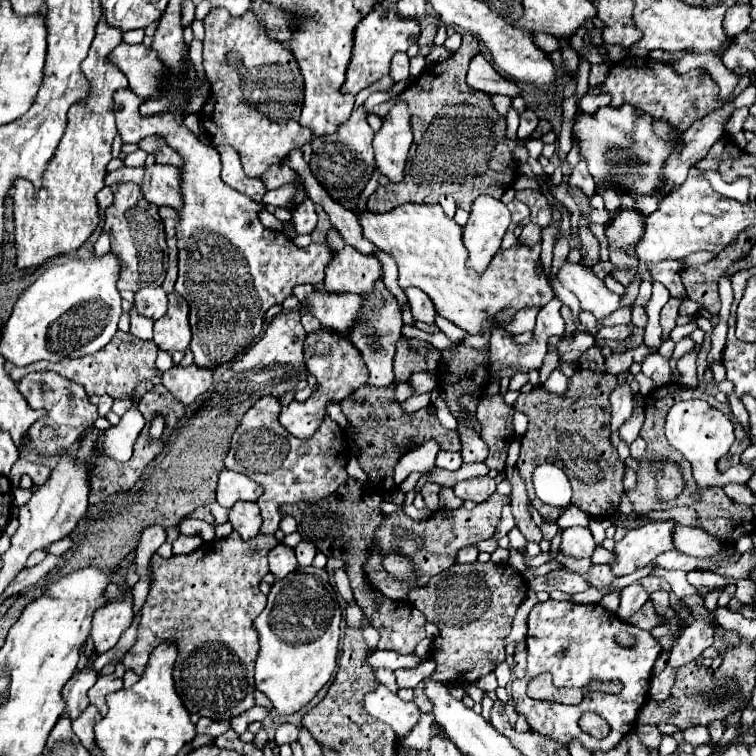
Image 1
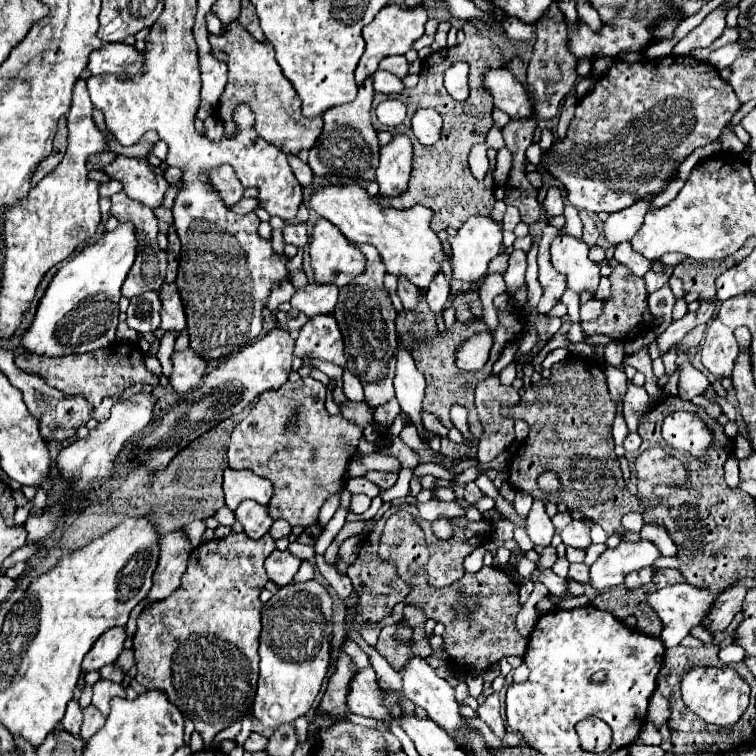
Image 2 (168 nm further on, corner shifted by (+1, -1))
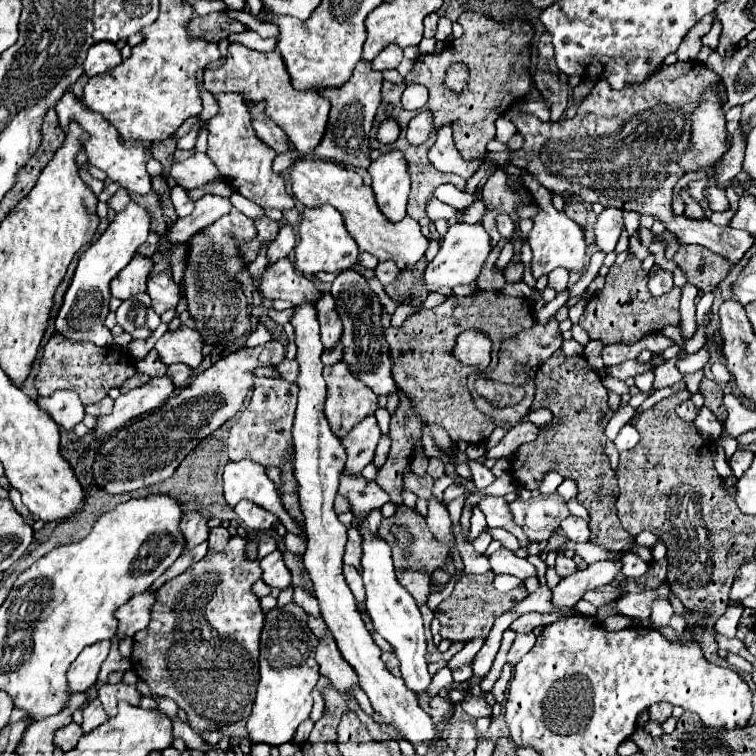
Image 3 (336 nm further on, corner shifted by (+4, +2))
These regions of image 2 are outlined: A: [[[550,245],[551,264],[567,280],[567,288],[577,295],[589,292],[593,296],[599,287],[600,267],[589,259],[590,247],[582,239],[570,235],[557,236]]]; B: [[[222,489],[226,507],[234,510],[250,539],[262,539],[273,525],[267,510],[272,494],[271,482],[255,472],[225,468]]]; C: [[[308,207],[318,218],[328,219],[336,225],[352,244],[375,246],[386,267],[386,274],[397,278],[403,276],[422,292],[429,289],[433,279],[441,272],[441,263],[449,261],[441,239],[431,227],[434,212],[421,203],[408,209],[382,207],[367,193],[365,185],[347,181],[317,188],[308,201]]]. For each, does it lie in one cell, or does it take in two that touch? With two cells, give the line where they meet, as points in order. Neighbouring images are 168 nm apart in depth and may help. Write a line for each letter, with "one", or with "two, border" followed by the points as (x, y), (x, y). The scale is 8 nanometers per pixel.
A: one
B: two, border (266, 506), (254, 500), (246, 499), (233, 509)
C: one

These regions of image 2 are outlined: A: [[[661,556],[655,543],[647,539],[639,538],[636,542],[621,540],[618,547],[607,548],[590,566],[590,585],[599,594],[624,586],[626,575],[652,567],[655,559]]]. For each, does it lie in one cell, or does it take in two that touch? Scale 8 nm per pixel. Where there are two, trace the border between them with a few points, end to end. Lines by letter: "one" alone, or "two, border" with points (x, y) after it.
A: one

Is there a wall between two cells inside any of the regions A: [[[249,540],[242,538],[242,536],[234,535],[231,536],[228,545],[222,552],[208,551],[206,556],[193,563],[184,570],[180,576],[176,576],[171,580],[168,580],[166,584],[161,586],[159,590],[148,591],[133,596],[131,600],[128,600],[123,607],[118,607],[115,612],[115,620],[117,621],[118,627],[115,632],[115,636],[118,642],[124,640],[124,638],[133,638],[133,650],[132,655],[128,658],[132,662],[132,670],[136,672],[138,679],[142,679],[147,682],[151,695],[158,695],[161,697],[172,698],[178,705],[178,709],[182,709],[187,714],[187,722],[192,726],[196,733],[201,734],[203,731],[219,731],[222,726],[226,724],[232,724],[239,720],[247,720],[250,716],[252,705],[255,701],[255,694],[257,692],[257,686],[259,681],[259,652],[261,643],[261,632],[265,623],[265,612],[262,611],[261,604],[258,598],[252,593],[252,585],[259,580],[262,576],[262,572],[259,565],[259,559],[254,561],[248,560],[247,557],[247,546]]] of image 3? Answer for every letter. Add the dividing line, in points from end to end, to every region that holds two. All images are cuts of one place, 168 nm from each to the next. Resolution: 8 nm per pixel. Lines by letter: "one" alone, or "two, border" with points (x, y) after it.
A: two, border (156, 592), (155, 600), (150, 608), (150, 619), (147, 626), (138, 631), (133, 637)

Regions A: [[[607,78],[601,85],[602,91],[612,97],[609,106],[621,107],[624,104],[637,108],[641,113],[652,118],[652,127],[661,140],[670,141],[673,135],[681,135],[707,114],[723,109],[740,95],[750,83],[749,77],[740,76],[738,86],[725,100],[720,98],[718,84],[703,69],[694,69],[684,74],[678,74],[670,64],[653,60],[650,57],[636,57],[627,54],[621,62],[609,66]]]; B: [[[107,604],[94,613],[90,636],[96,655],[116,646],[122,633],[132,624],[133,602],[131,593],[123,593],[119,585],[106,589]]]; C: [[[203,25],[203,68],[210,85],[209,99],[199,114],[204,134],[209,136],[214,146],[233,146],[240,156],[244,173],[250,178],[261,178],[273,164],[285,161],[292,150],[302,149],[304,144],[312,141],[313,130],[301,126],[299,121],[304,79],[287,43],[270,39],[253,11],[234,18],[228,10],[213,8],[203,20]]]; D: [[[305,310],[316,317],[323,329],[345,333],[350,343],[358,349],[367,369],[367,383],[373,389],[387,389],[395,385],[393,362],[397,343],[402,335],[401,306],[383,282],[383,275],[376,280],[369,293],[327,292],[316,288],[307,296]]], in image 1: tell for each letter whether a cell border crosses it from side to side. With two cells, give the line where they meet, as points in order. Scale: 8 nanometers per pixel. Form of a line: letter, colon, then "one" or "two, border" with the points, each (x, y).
A: one
B: one
C: one
D: two, border (362, 295), (359, 313), (346, 333)

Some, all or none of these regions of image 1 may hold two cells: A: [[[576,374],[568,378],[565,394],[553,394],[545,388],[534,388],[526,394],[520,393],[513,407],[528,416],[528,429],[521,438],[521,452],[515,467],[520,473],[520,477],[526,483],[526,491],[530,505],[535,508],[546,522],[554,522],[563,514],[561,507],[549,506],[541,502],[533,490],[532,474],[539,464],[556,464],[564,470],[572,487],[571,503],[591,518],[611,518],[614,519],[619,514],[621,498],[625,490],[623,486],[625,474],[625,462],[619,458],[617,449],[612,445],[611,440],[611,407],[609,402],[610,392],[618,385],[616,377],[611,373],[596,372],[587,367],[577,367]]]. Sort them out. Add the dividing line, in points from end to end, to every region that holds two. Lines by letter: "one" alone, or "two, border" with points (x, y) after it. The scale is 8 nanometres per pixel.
A: one

